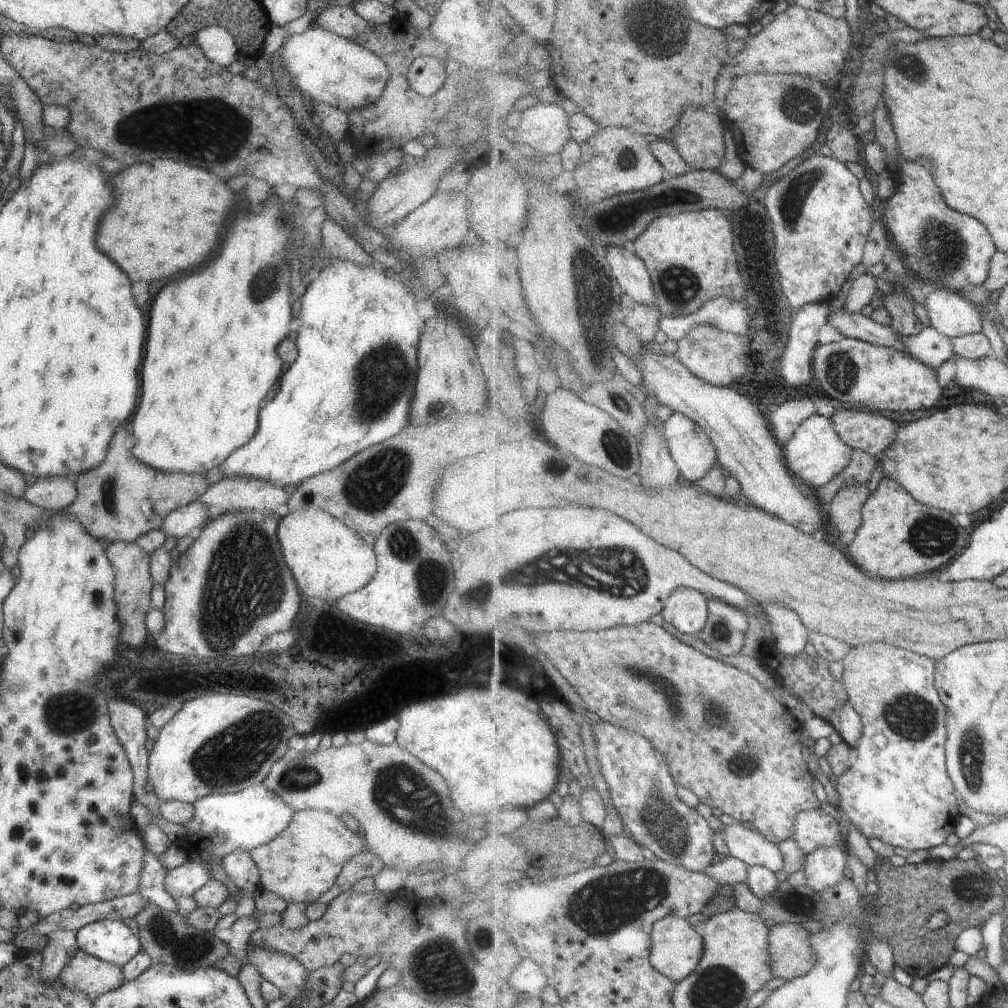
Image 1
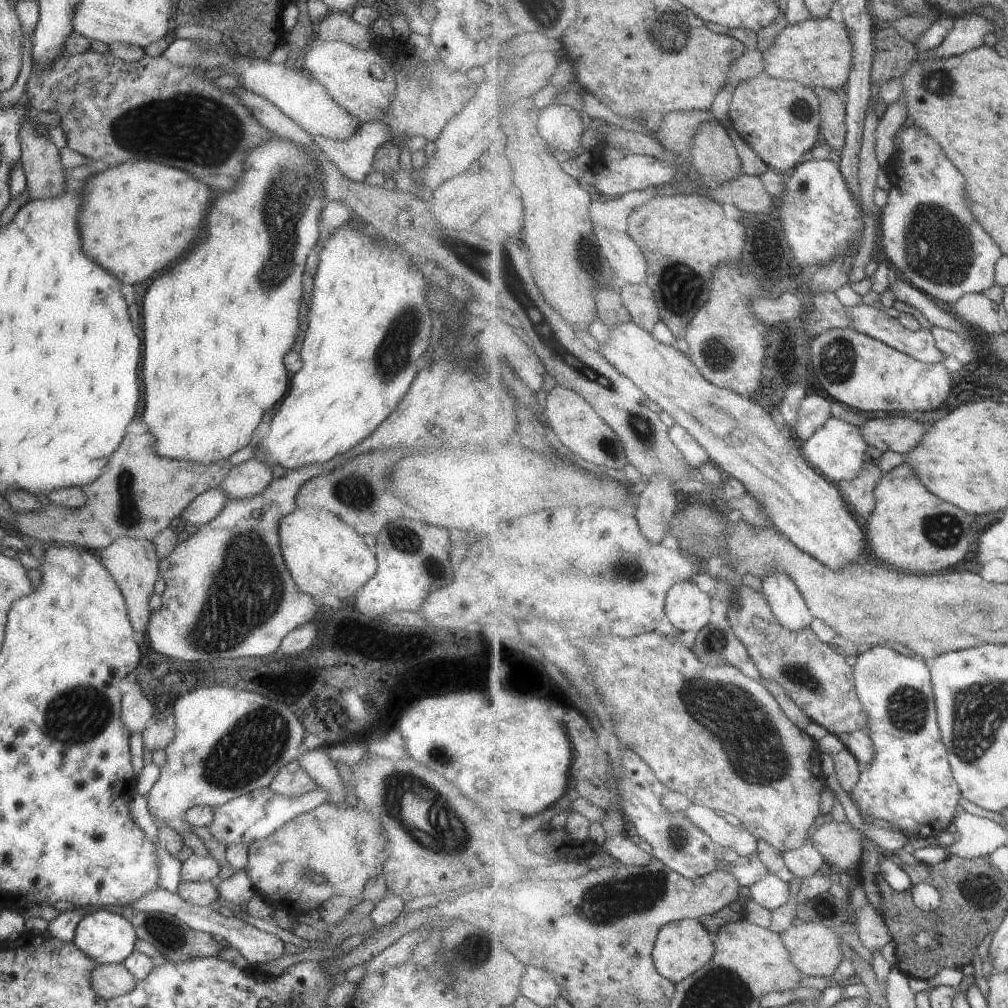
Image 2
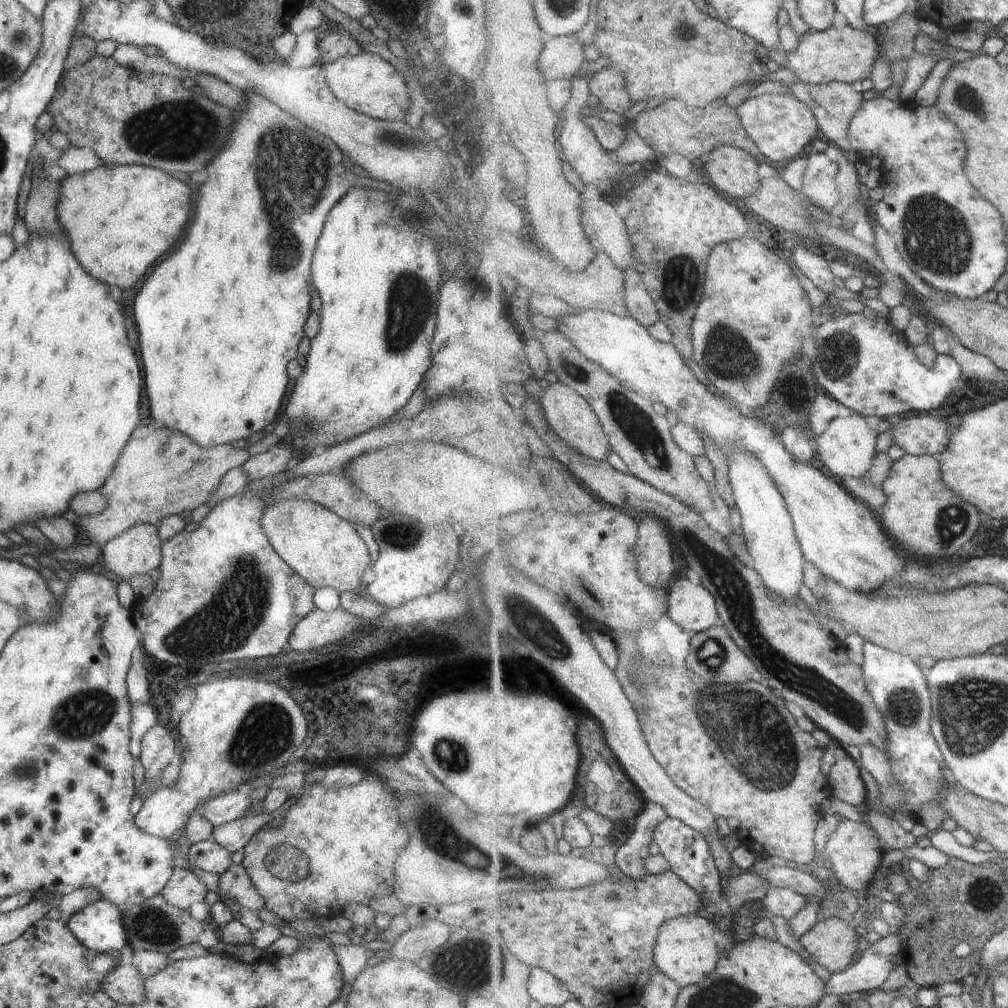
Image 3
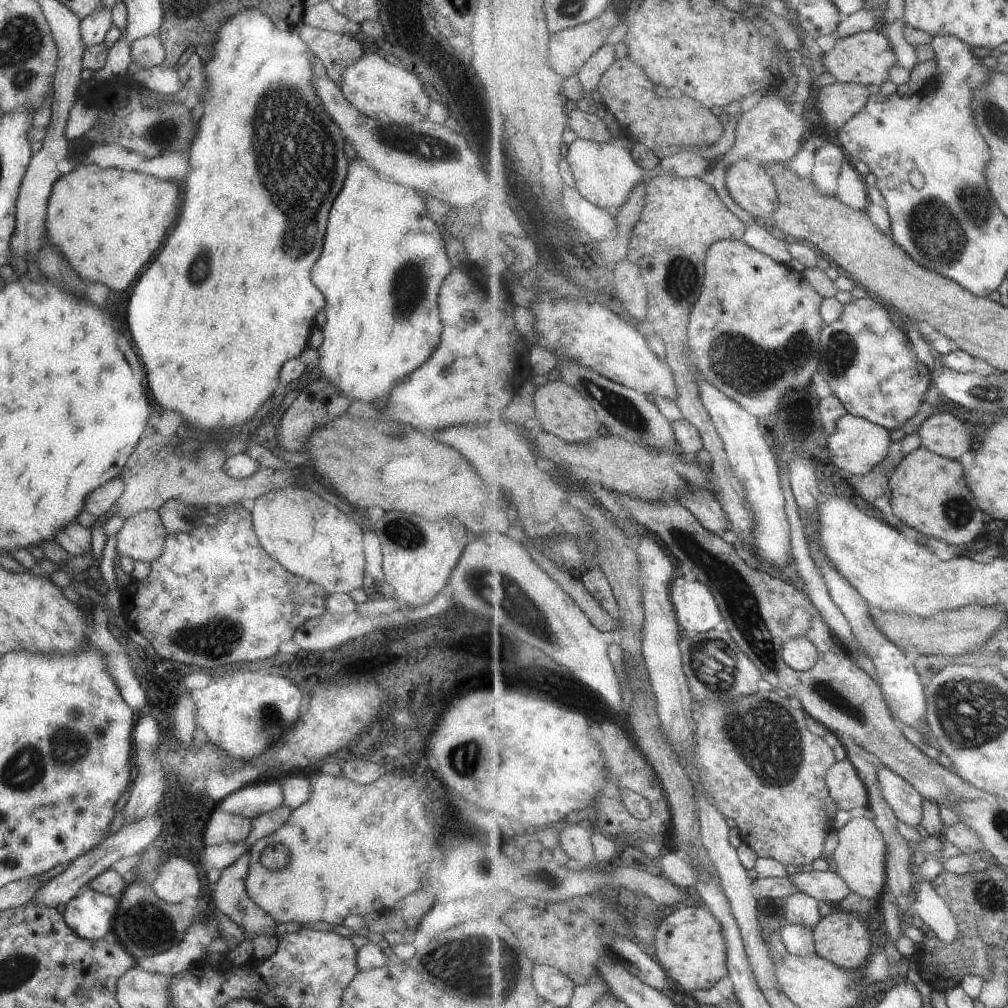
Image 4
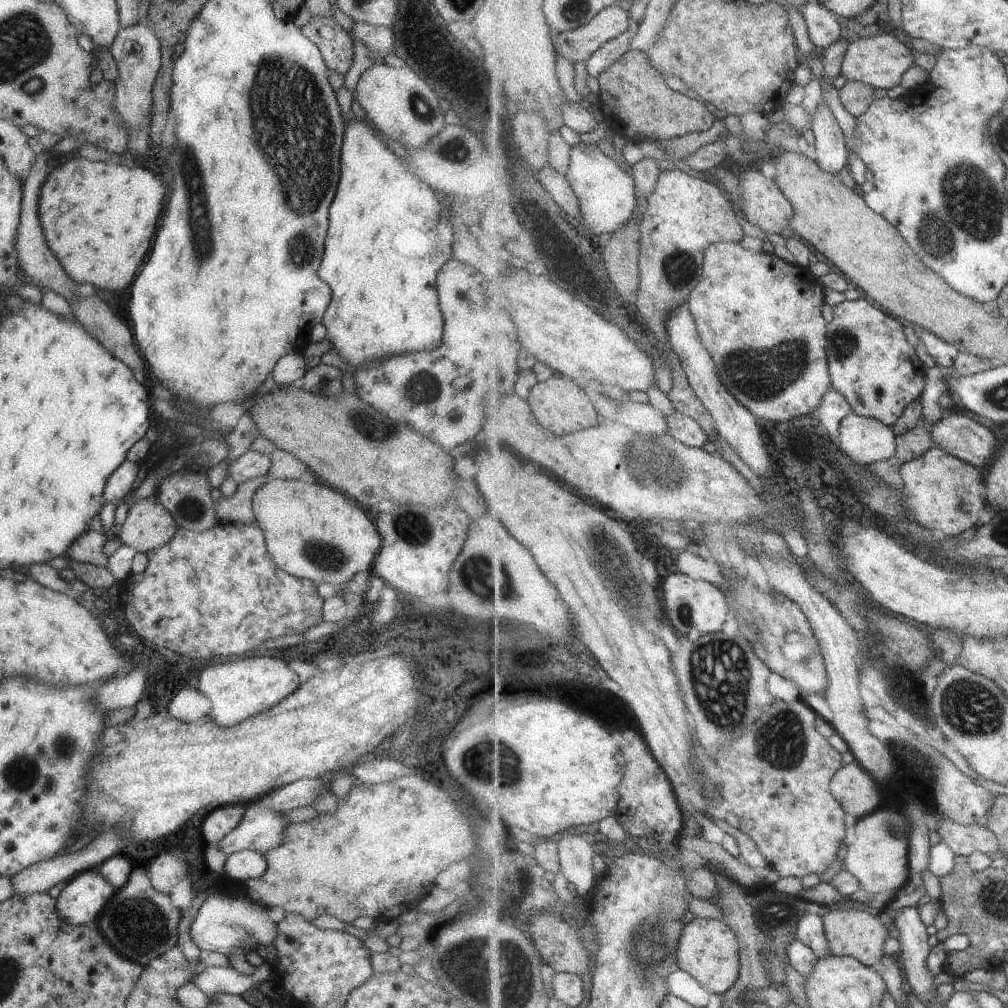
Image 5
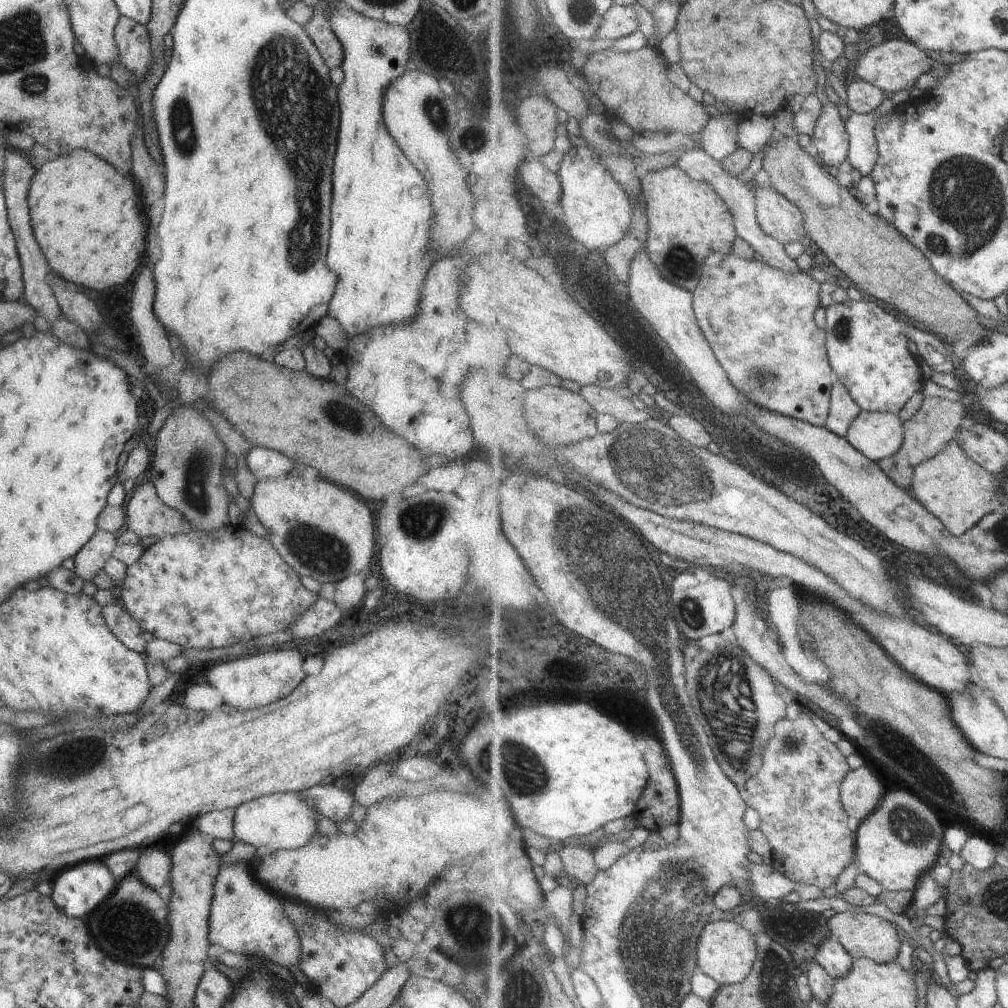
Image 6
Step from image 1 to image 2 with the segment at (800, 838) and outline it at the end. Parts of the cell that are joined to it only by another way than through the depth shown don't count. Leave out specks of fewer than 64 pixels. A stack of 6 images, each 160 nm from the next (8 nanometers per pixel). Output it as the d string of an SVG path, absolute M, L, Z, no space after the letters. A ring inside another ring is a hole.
M831 821L821 824L812 840L828 866L837 867L840 872L851 872L857 866L861 867L863 847L871 845L871 840L861 830L865 830L865 826L858 829L848 821Z

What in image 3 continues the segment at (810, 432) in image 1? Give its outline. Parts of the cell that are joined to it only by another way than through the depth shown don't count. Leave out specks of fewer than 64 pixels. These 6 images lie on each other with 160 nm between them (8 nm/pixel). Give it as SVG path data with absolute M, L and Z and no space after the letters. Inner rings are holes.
M853 413L848 417L837 417L830 422L830 428L816 438L815 461L839 478L862 477L868 474L877 454L877 436L873 420Z

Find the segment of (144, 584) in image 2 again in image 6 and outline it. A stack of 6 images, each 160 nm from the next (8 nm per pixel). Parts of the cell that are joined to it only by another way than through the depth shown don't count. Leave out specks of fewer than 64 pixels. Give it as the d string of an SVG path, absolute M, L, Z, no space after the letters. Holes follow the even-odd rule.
M150 480L132 492L125 503L125 526L145 543L165 535L185 534L191 530L188 520L157 496Z

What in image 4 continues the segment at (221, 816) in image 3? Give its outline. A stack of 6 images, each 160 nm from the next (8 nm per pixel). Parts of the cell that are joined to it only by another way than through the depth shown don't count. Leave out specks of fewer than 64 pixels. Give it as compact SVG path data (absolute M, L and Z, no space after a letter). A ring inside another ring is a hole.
M261 780L234 790L215 804L214 810L252 819L281 805L282 790L278 780Z

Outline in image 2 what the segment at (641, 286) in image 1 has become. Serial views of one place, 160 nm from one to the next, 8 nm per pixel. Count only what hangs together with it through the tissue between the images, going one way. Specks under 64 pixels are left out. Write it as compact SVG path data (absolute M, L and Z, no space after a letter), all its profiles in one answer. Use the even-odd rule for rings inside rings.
M597 227L594 231L604 257L621 283L645 283L648 264L641 247L631 235L627 231L605 227Z

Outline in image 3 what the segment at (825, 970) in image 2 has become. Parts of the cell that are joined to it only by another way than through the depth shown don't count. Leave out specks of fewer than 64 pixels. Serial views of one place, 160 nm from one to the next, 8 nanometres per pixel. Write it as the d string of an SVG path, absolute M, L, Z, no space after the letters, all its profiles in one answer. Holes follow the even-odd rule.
M832 917L819 921L811 932L804 934L800 938L800 943L807 952L806 958L813 959L817 968L825 968L832 974L848 969L858 958L857 939L858 934L847 922Z

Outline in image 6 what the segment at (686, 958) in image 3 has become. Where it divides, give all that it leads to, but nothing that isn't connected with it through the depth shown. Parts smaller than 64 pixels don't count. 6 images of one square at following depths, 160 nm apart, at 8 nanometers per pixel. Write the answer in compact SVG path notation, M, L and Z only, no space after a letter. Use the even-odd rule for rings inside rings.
M727 917L721 922L708 924L700 936L698 946L698 966L699 970L714 978L722 987L723 985L734 985L743 982L752 971L752 966L756 962L758 948L754 933L747 930L735 918Z

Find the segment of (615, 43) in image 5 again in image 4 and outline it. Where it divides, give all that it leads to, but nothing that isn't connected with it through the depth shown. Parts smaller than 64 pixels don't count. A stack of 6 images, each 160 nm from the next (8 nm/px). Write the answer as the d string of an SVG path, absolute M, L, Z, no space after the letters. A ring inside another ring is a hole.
M608 43L589 58L577 75L585 95L589 95L590 92L599 88L602 76L611 68L617 58L616 47Z

